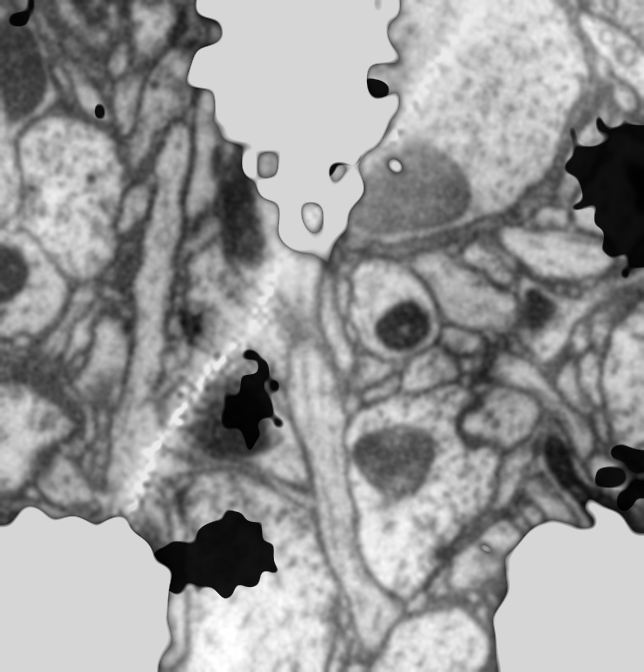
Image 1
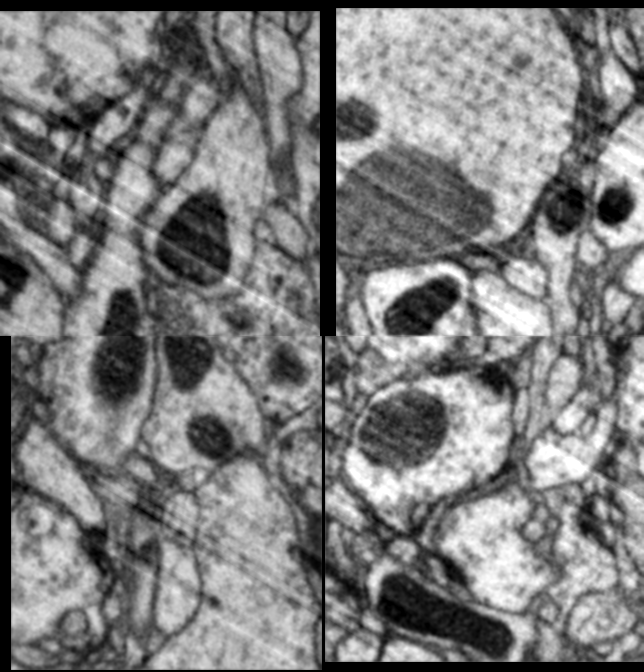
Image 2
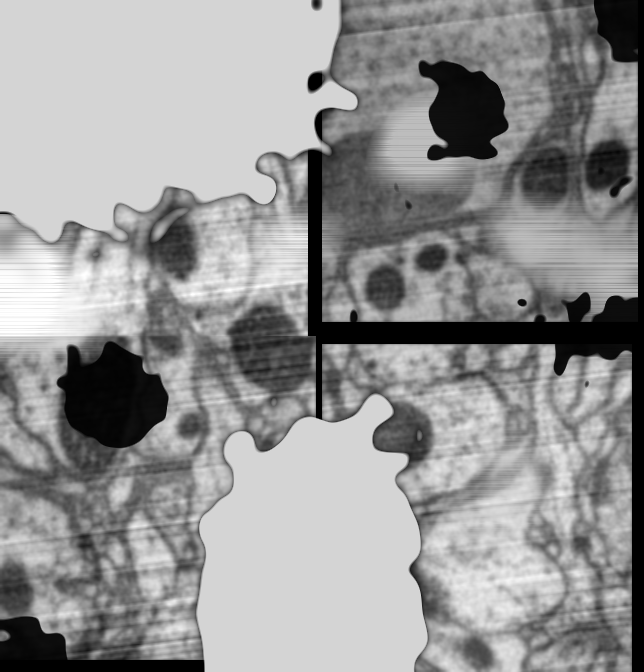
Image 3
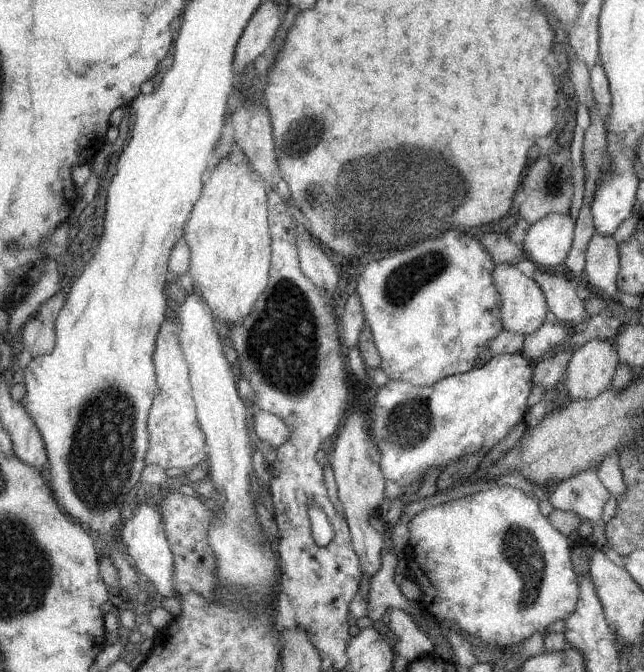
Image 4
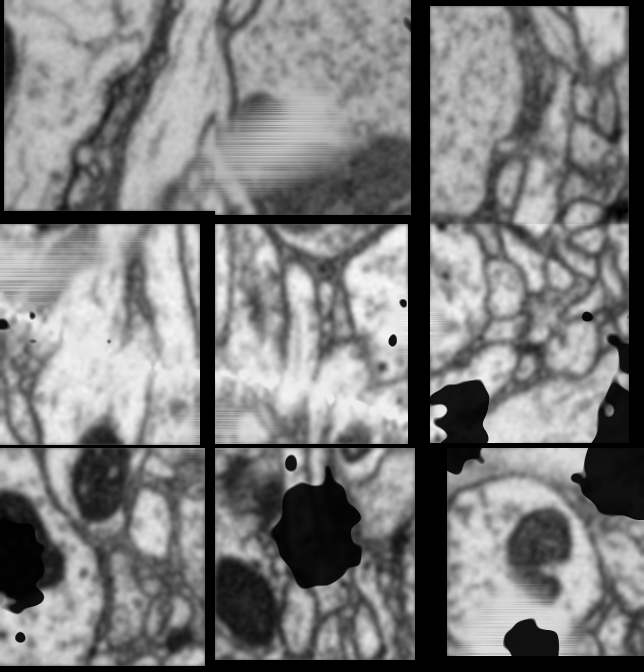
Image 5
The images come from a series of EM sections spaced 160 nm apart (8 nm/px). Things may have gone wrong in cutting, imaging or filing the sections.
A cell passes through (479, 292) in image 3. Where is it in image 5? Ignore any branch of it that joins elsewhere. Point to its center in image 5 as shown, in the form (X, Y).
(505, 281)

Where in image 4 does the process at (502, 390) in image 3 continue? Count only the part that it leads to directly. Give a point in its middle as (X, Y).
(548, 372)

